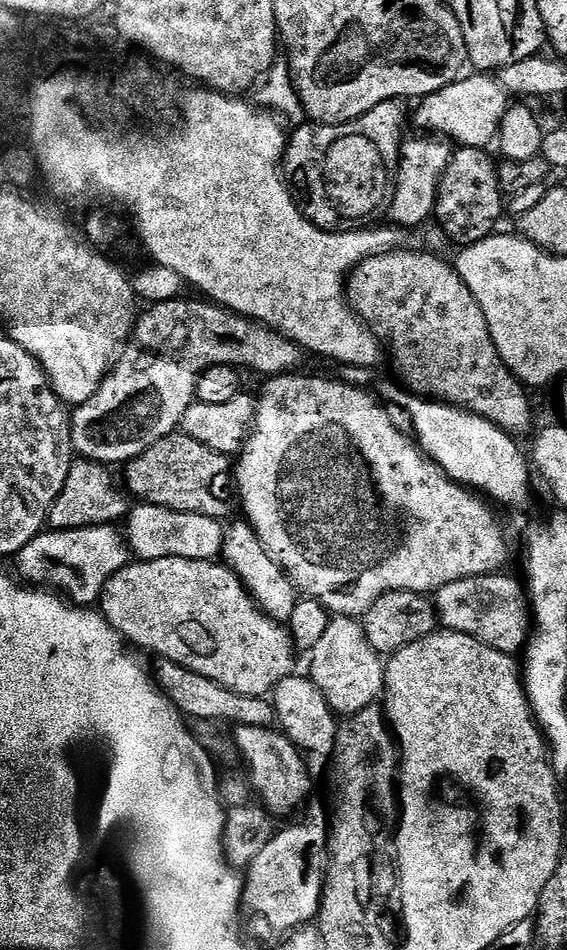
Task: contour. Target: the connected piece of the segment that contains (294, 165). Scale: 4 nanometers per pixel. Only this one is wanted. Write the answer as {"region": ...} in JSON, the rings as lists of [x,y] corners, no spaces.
{"region":[[[387,100],[382,102],[374,110],[370,110],[365,116],[359,116],[356,120],[350,121],[349,124],[317,124],[315,122],[305,122],[295,129],[288,136],[288,147],[284,149],[284,163],[282,165],[282,171],[286,178],[294,178],[290,175],[290,170],[298,170],[300,174],[308,174],[308,164],[312,164],[312,150],[314,150],[314,158],[316,158],[316,144],[322,144],[320,150],[324,148],[332,148],[332,146],[326,146],[328,142],[332,142],[336,136],[364,136],[368,134],[368,138],[372,138],[380,150],[384,152],[384,158],[382,158],[382,178],[380,182],[386,184],[388,188],[388,198],[386,198],[386,206],[384,209],[391,213],[392,203],[394,202],[394,194],[396,193],[396,173],[400,170],[400,152],[402,145],[406,139],[406,133],[404,133],[404,127],[410,124],[410,112],[406,109],[405,101],[402,100]]]}

